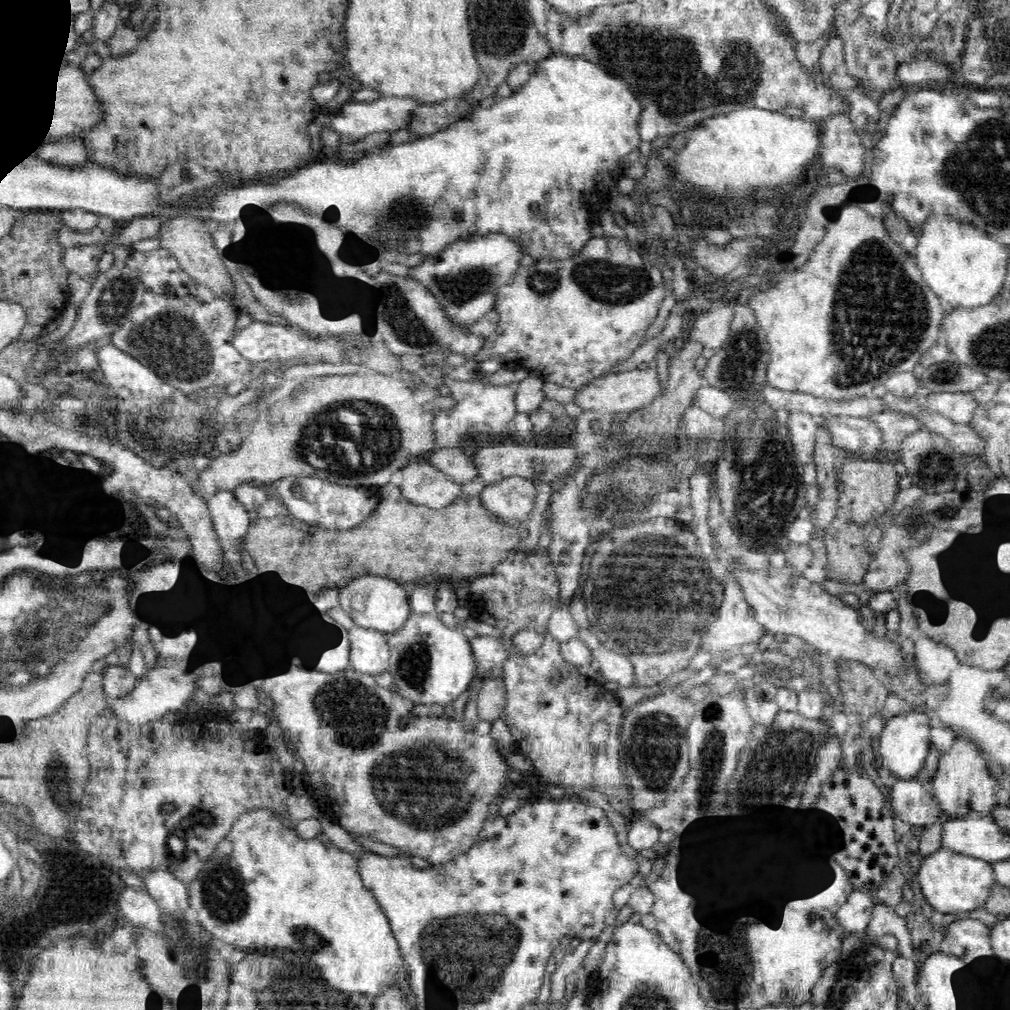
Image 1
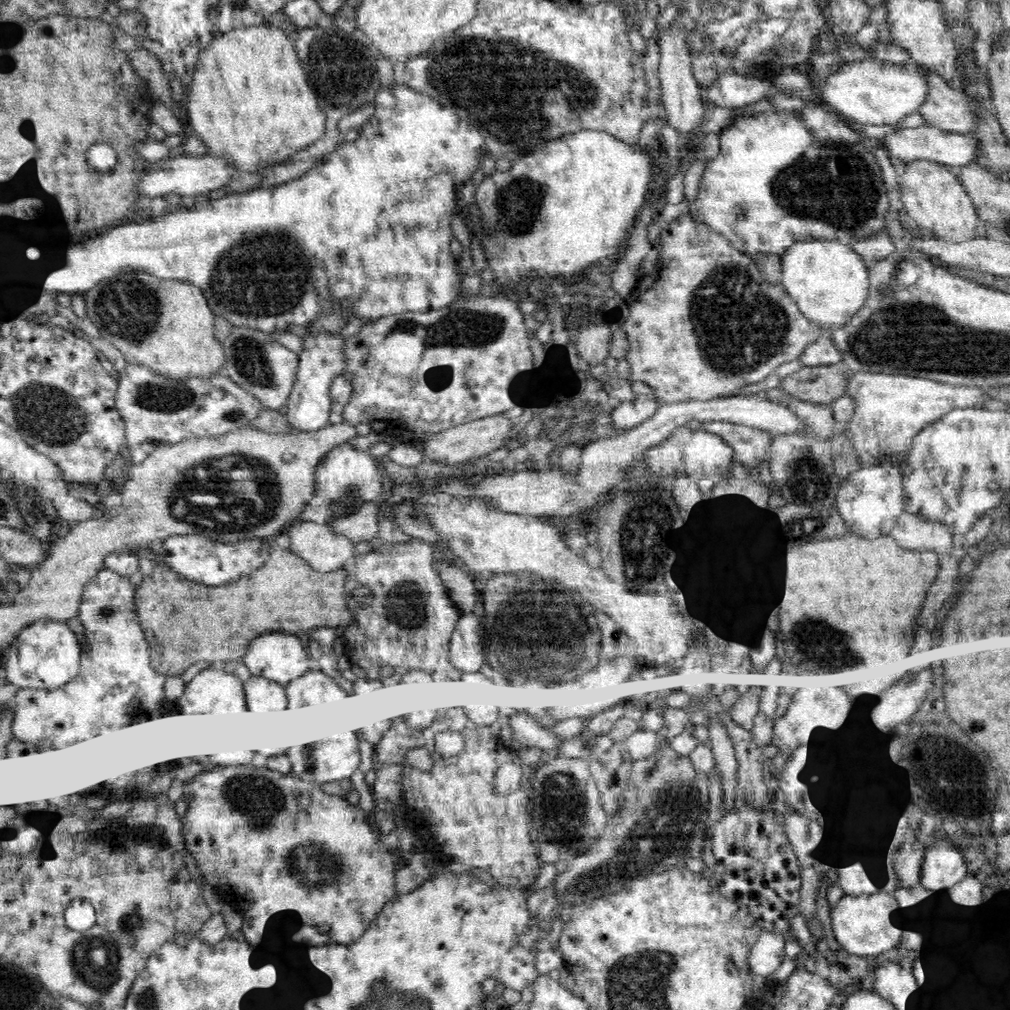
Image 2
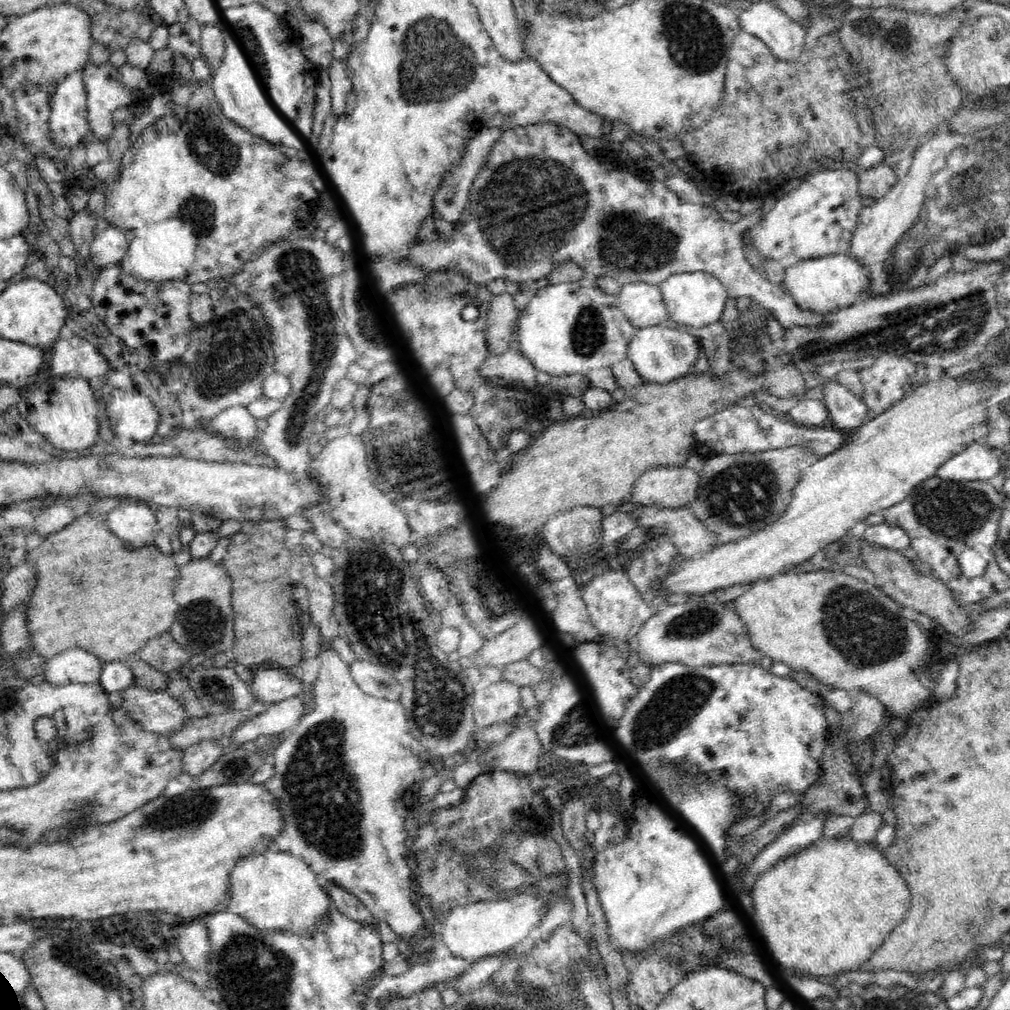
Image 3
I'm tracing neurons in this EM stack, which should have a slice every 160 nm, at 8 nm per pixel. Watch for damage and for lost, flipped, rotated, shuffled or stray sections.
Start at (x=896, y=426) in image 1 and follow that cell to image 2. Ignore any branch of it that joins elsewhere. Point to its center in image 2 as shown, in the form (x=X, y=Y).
(x=750, y=445)

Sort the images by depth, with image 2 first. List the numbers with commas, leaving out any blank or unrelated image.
2, 1, 3

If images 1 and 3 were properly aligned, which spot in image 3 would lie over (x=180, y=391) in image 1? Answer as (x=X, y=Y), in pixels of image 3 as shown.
(x=918, y=469)

